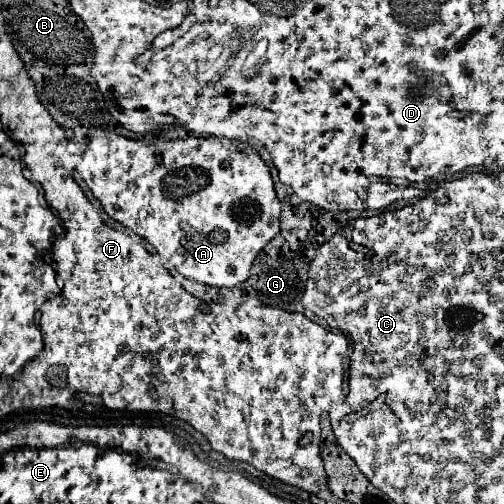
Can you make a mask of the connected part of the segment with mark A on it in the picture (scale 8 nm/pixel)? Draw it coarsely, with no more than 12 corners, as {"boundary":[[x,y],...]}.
{"boundary":[[90,127],[78,175],[178,273],[234,287],[280,231],[267,151]]}

